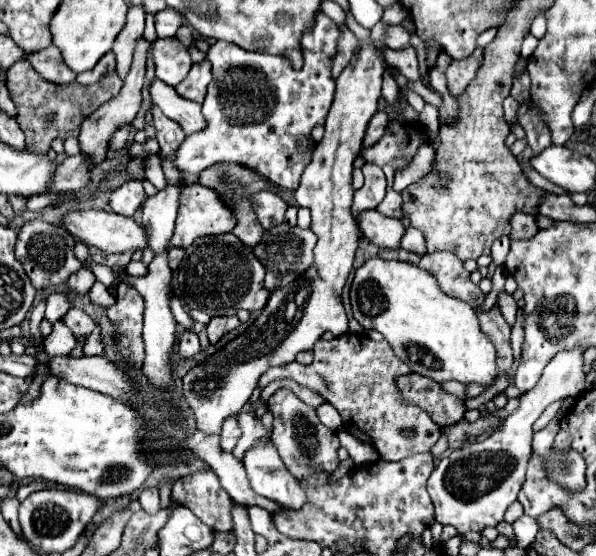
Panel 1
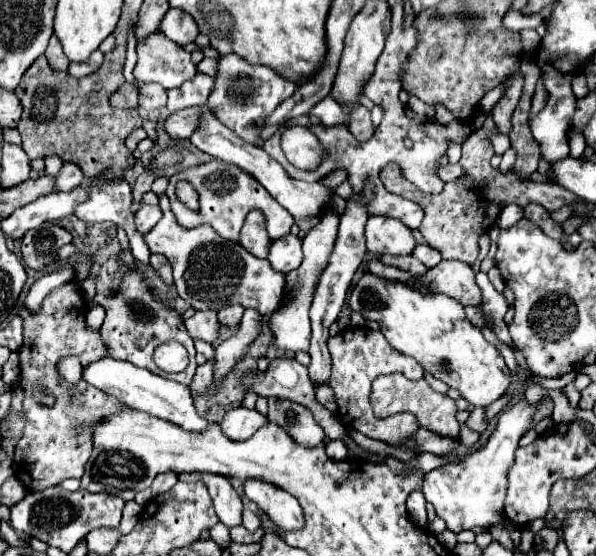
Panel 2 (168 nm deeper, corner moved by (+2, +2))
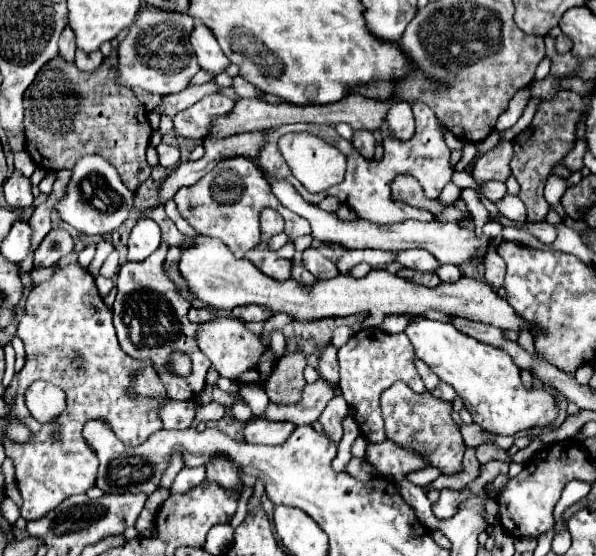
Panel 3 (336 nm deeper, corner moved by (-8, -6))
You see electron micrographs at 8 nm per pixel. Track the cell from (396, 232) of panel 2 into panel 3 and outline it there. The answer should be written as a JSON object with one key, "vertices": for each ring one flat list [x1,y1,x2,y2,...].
{"vertices":[[396,250,394,252,394,262,404,266,404,268,414,268,414,270,424,270,424,272,434,272,440,262,428,254,426,250]]}

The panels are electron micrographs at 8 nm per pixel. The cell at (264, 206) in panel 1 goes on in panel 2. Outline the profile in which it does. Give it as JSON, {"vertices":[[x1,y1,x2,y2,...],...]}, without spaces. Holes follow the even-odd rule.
{"vertices":[[210,160,206,164,192,166,188,170,176,172,168,180,166,194,170,198,172,212,174,212,174,216,176,216,176,220,178,220,180,226,184,226,184,228,196,228,196,226,208,222,218,232,218,236,222,236,222,238,226,238,230,242,236,242,236,238,240,234,240,228,244,224,244,218,246,218,246,214,252,208,260,208,266,214,270,240,278,240,278,238,286,236,290,232,290,226,294,224,292,214,286,208,278,206,278,202,274,202,274,198,270,198,270,194,266,194,266,190,262,190,262,186,258,186,256,178,250,178,250,174,246,174,244,170,238,170,238,166,230,166,228,162],[180,180,188,180,196,188,196,192,200,196,200,212,184,212,184,204,178,202,178,198,174,194,174,186]]}

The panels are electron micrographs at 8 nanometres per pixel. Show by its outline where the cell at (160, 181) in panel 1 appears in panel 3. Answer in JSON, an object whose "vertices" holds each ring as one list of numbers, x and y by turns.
{"vertices":[[194,236,192,246,180,248,180,274,188,282,190,292,208,304,214,310,232,310,236,306,256,304,272,314,288,314,294,322,310,322,326,316,352,316,352,314,368,314,362,321,362,328,378,328,388,314,424,314,428,310,438,310,450,316,472,318,480,322,488,322,494,326,502,326,502,330,520,330,530,328,512,306,500,298,492,286,486,282,478,282,474,278,462,276,456,282,442,282,436,288,428,288,386,270,370,270,364,278,354,276,336,276,330,280,316,280,310,288,288,280,274,280,262,274,252,262,246,258,236,258,224,242,212,236]]}

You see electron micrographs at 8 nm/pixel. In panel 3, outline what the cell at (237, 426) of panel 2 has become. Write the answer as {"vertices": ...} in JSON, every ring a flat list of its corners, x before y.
{"vertices":[[252,418,244,426,244,440,248,444,280,444,294,430,292,422,272,422,264,418]]}

